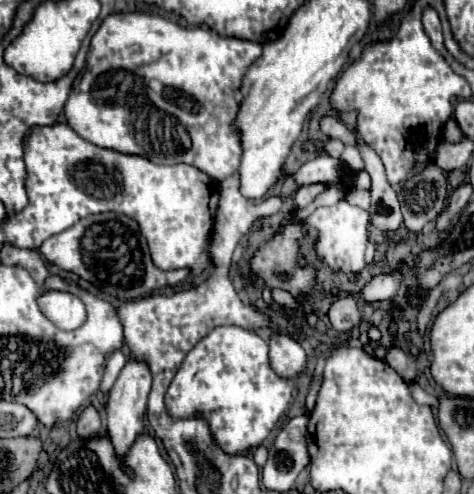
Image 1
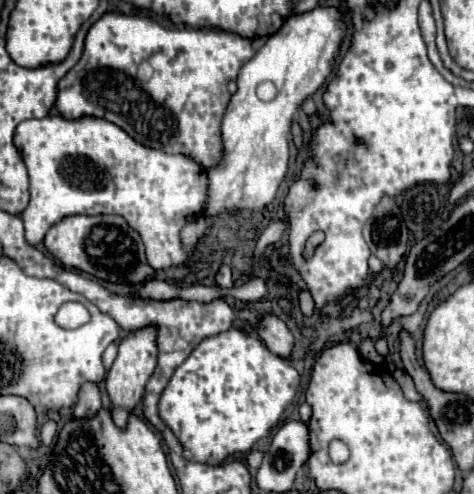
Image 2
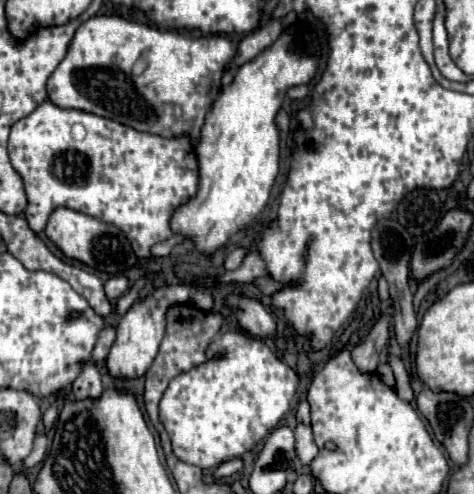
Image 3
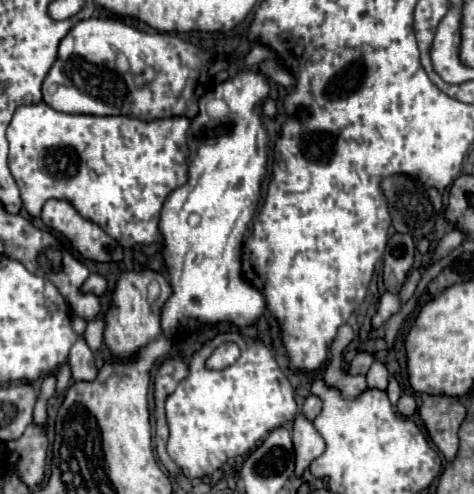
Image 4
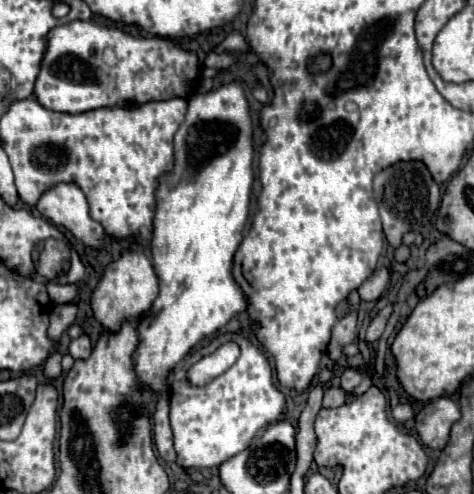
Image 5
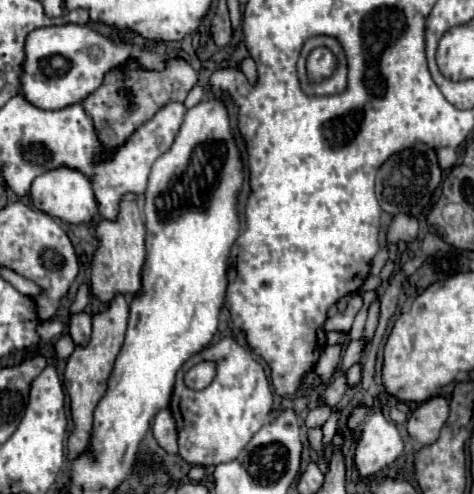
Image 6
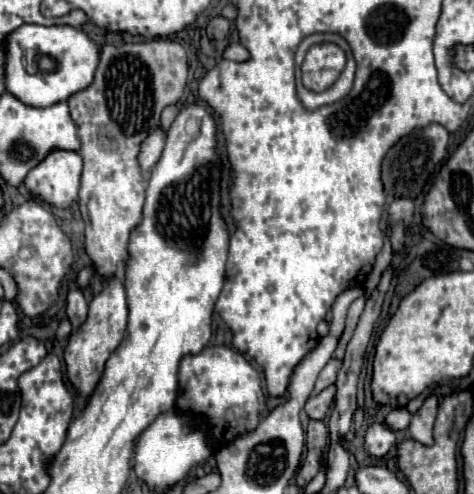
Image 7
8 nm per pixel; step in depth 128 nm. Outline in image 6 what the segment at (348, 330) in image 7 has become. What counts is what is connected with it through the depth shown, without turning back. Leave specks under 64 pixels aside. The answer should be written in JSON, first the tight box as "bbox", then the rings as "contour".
{"bbox":[314,344,344,382],"contour":[[[334,344],[334,346],[326,346],[324,348],[324,352],[322,352],[322,356],[320,356],[320,360],[316,362],[316,368],[314,368],[322,382],[328,382],[332,378],[334,370],[336,370],[336,366],[340,362],[342,350],[344,350],[342,344]]]}

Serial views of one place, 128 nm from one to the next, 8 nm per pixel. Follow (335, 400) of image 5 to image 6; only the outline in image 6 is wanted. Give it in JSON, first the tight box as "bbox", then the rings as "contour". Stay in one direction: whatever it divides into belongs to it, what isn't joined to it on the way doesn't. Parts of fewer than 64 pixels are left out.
{"bbox":[306,406,332,428],"contour":[[[318,406],[318,408],[310,410],[306,416],[306,426],[308,428],[322,428],[326,424],[326,420],[330,418],[330,412],[332,412],[330,406]]]}

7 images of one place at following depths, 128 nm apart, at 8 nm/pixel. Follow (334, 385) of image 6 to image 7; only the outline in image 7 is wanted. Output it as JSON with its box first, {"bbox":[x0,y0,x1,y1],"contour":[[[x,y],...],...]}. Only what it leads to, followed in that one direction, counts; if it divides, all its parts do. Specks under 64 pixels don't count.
{"bbox":[304,386,336,420],"contour":[[[328,386],[318,396],[312,396],[304,406],[308,418],[310,420],[324,420],[326,414],[328,414],[328,408],[334,402],[334,396],[336,396],[336,386]]]}

